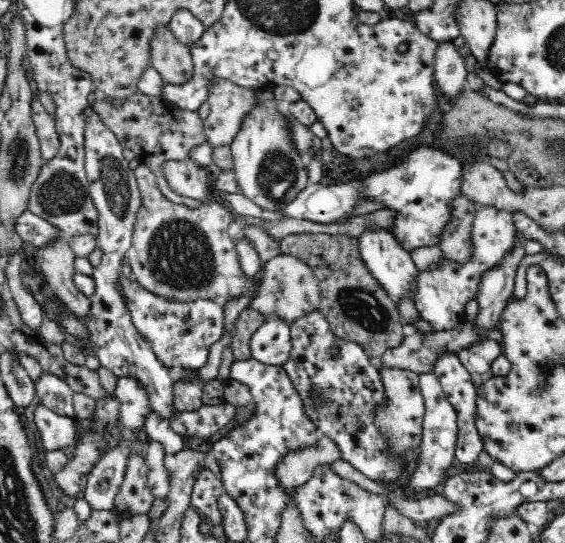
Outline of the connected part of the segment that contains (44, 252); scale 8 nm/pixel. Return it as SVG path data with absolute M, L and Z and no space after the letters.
M63 232L58 241L33 252L34 262L39 263L39 268L46 279L48 288L54 296L72 311L75 316L90 319L91 301L77 290L73 282L76 273L74 267L75 253L69 247L68 237Z

